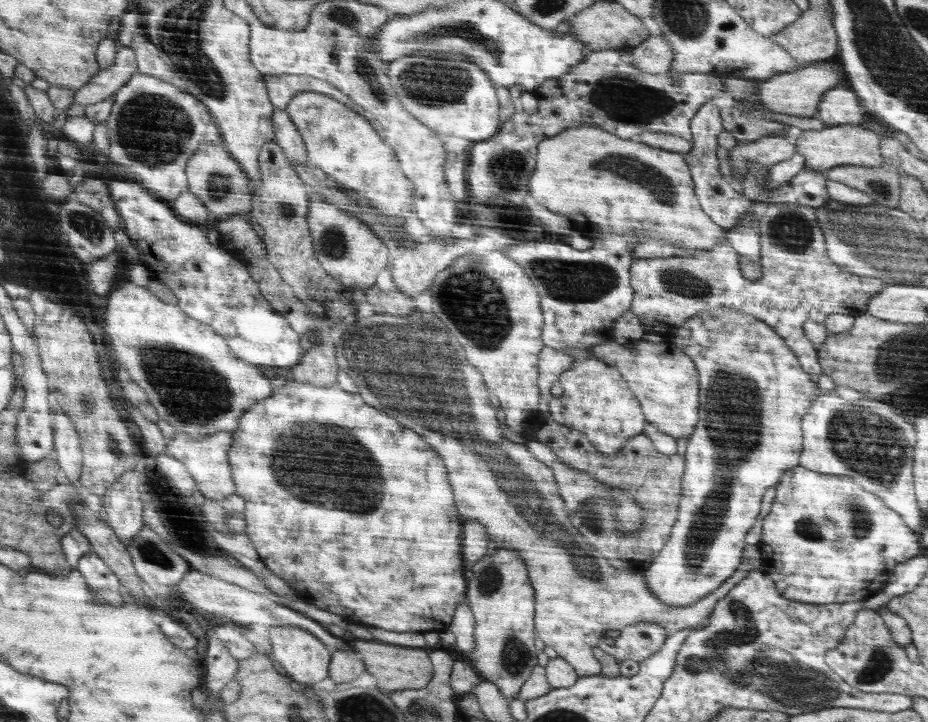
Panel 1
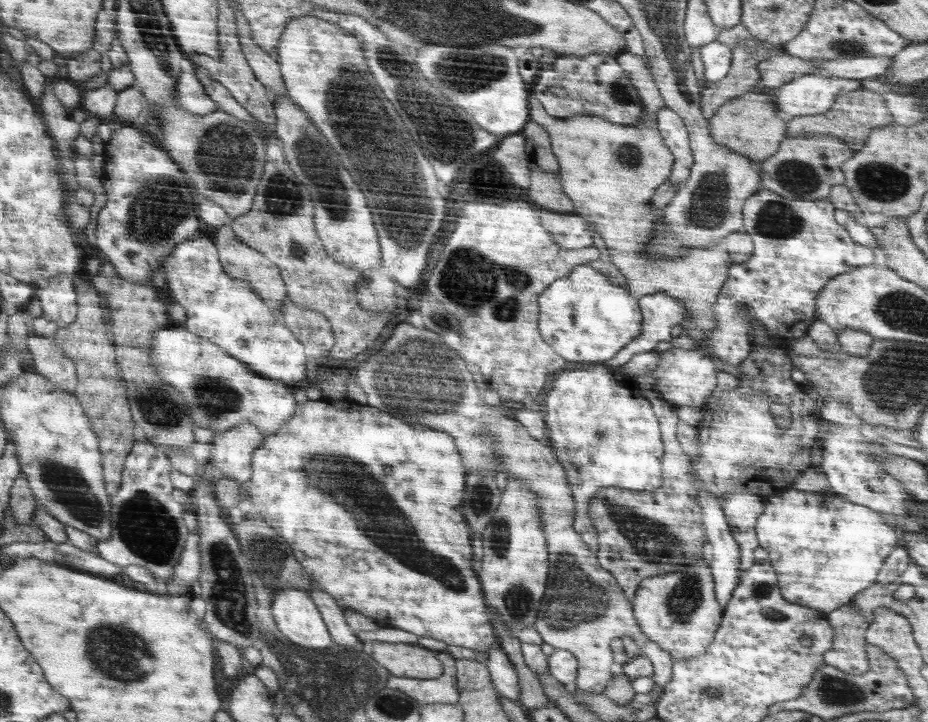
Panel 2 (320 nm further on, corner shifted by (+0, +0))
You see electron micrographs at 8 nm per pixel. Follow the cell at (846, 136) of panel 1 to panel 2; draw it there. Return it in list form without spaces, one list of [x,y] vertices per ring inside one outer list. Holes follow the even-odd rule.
[[[801,135],[796,138],[786,138],[779,146],[776,154],[760,164],[762,180],[759,185],[771,190],[784,198],[795,200],[826,199],[835,185],[844,185],[845,176],[842,166],[855,154],[842,139],[829,135]]]

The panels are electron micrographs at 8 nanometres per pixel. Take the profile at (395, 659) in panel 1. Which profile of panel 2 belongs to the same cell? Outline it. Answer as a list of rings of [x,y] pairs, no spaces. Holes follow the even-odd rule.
[[[374,642],[372,654],[386,670],[398,677],[417,679],[438,678],[442,674],[442,665],[436,654],[430,649],[414,644],[390,644]]]

